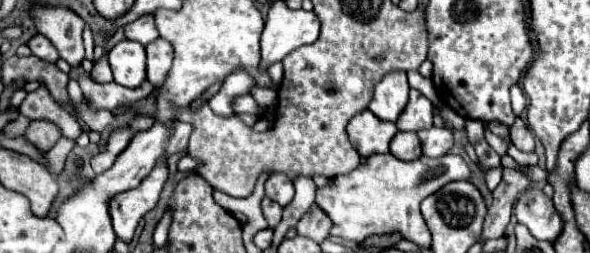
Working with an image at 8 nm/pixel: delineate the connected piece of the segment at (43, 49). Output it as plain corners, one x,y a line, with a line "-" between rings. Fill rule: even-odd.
34,35
30,41
28,41
28,47
32,49
32,53
48,63
56,63
58,61
58,51
56,47
50,43
50,39
46,39
44,35

